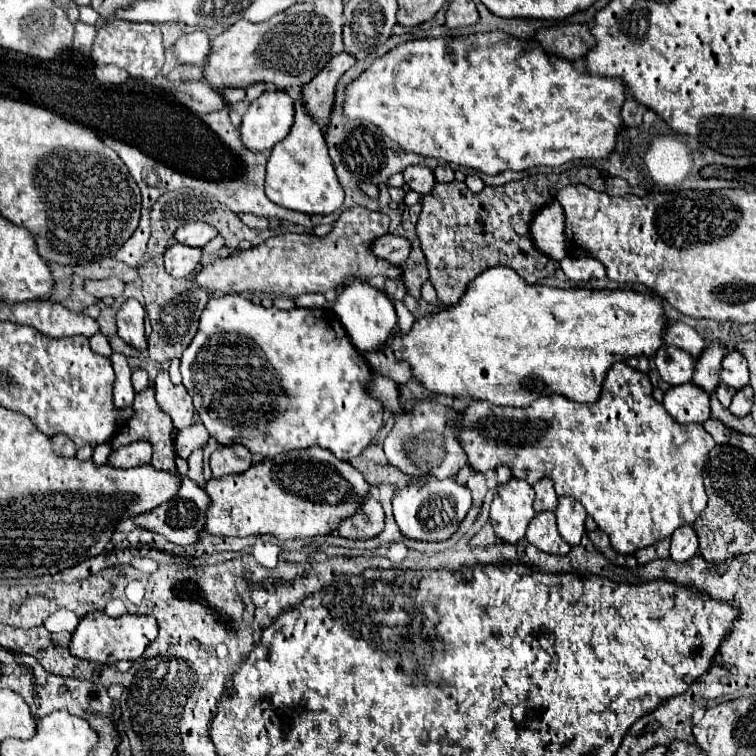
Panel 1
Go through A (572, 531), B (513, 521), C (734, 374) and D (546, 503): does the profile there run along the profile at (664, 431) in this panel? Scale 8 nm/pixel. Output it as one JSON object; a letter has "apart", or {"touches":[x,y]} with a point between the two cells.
{"A":{"touches":[577,500]},"B":{"touches":[523,479]},"C":"apart","D":{"touches":[552,481]}}

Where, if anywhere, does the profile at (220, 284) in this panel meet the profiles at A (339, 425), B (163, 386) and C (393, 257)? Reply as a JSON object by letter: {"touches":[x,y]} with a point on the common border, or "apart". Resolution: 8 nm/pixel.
{"A":{"touches":[226,294]},"B":"apart","C":{"touches":[380,258]}}

